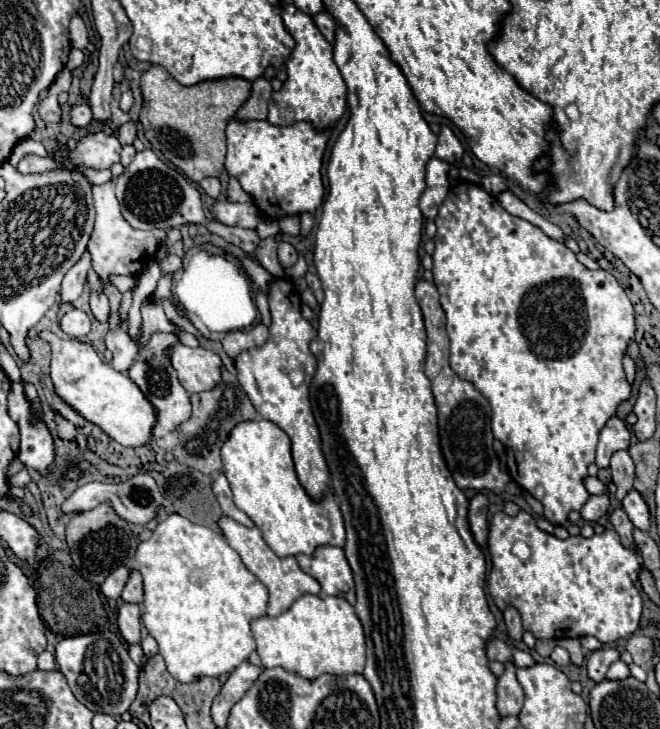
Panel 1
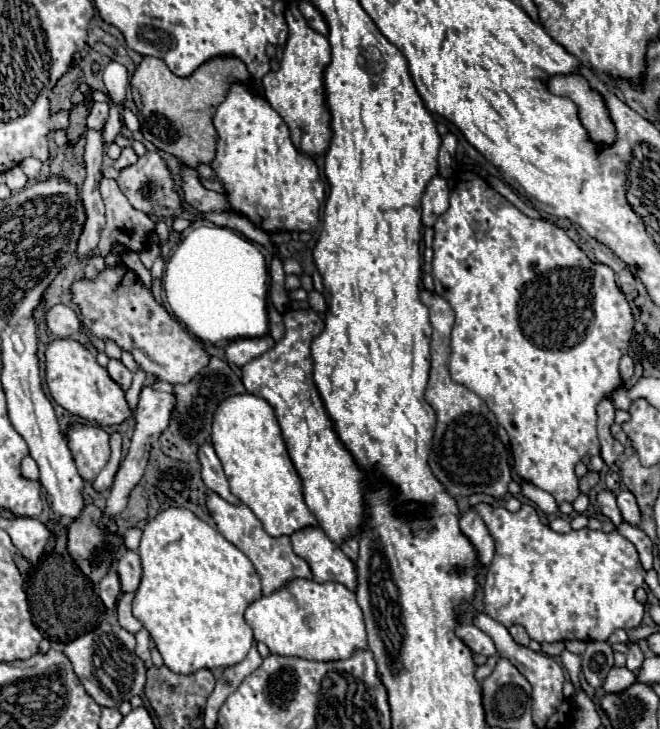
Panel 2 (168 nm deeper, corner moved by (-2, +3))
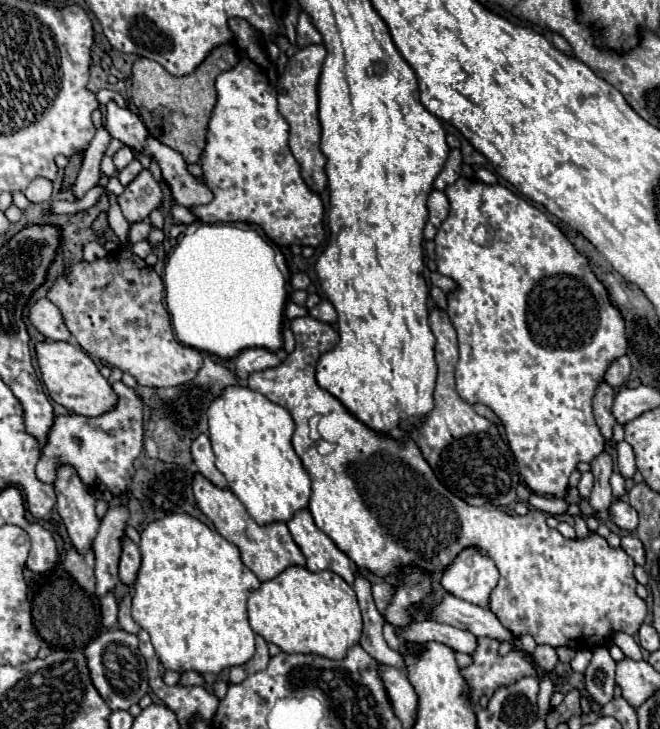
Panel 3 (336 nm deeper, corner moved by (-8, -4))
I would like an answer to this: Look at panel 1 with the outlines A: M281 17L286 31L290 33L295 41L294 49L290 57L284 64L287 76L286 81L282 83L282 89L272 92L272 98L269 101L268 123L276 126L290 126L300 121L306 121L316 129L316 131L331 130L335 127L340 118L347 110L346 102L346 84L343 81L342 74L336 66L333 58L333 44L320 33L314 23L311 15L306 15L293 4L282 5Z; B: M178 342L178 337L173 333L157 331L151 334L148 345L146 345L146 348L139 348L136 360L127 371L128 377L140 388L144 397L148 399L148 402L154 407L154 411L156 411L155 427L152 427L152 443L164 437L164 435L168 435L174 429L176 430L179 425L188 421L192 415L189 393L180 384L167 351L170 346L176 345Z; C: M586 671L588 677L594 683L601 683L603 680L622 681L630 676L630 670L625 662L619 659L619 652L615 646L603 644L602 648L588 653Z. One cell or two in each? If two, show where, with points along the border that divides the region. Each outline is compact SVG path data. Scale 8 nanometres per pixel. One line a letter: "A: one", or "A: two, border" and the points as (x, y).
A: one
B: one
C: two, border (618, 657), (607, 669), (604, 676), (605, 679)

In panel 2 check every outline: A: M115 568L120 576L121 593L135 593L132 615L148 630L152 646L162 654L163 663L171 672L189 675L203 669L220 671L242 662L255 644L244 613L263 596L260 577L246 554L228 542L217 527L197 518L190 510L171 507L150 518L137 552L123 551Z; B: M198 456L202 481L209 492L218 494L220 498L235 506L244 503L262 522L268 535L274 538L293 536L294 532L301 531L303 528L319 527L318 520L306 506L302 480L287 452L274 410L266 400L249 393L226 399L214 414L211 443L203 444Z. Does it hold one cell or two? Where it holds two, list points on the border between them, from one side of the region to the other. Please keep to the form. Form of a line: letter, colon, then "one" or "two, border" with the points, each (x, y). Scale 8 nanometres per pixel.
A: two, border (137, 552), (140, 558), (141, 580), (137, 585), (135, 593)
B: two, border (211, 443), (221, 463), (229, 489), (241, 502)

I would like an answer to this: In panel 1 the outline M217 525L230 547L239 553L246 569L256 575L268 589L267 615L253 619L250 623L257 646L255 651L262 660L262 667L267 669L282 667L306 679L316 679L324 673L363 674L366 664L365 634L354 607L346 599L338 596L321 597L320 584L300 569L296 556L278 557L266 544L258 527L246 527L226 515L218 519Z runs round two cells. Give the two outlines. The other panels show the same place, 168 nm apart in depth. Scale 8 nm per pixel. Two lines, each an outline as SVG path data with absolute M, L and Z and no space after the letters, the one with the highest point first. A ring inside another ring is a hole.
M226 515L218 519L217 525L224 534L224 538L226 538L230 547L239 553L246 569L256 575L256 577L262 581L263 585L266 586L266 589L268 589L266 614L269 615L269 617L276 617L286 611L286 609L289 609L292 602L300 598L301 595L305 595L306 593L312 595L320 594L320 584L316 579L308 575L308 573L304 573L304 571L300 569L296 556L278 557L278 555L270 549L270 546L266 544L258 527L246 527Z
M306 593L295 599L286 611L276 617L263 615L250 623L262 667L282 667L306 679L316 679L324 673L331 675L363 674L366 664L365 634L354 607L338 596L321 597Z

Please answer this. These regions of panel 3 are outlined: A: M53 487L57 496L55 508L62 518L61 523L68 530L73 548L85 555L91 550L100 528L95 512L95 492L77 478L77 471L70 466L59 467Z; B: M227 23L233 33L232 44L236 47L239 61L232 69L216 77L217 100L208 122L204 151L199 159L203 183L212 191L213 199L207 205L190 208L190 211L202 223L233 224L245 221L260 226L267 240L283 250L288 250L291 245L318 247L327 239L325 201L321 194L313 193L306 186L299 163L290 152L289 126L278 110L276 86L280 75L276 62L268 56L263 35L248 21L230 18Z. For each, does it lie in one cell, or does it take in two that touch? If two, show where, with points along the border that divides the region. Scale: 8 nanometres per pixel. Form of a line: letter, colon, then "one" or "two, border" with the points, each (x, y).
A: one
B: one

